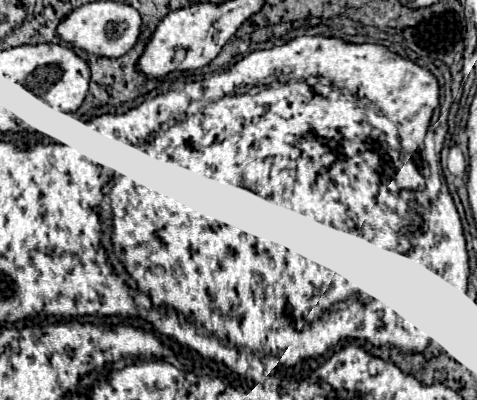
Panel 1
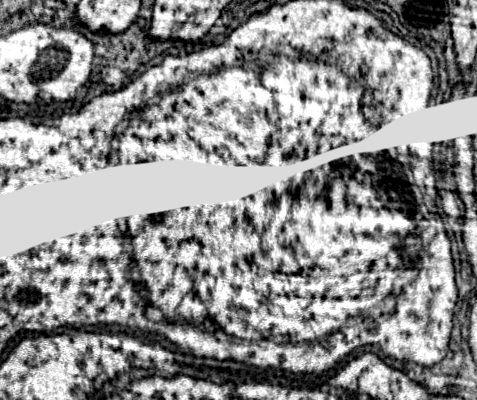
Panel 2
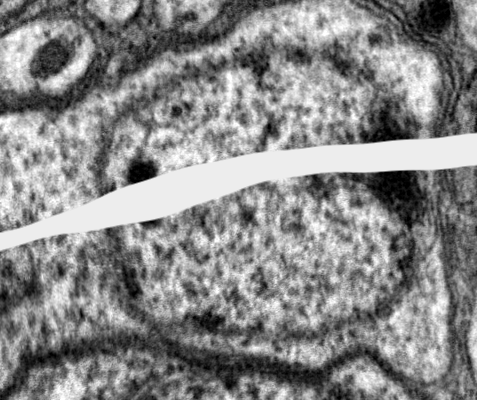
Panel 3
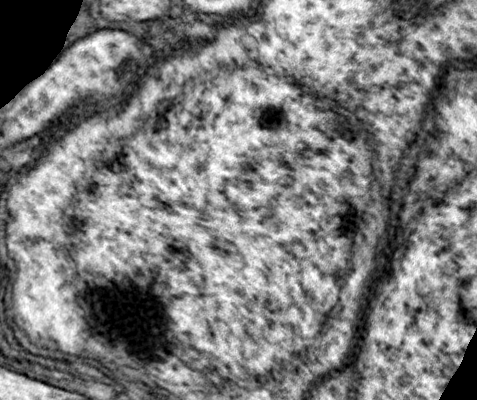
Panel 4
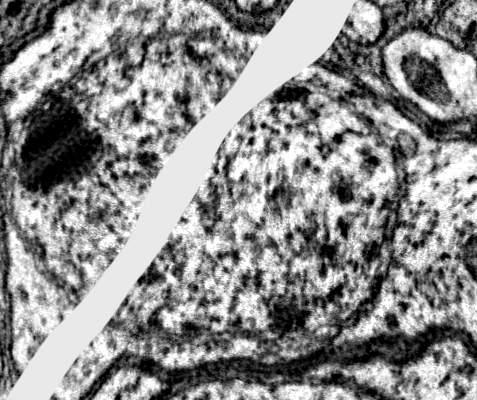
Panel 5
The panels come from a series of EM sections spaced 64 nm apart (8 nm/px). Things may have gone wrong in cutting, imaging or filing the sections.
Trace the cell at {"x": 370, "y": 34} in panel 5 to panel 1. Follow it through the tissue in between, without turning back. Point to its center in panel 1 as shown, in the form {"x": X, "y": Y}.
{"x": 105, "y": 30}

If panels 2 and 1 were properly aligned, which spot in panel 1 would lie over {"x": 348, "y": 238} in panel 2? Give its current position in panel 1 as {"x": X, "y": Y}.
{"x": 344, "y": 205}

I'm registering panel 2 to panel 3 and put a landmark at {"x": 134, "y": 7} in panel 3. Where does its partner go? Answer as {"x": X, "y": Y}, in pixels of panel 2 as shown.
{"x": 135, "y": 10}

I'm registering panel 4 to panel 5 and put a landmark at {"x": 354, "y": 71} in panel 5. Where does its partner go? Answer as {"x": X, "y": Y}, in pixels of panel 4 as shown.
{"x": 178, "y": 36}

